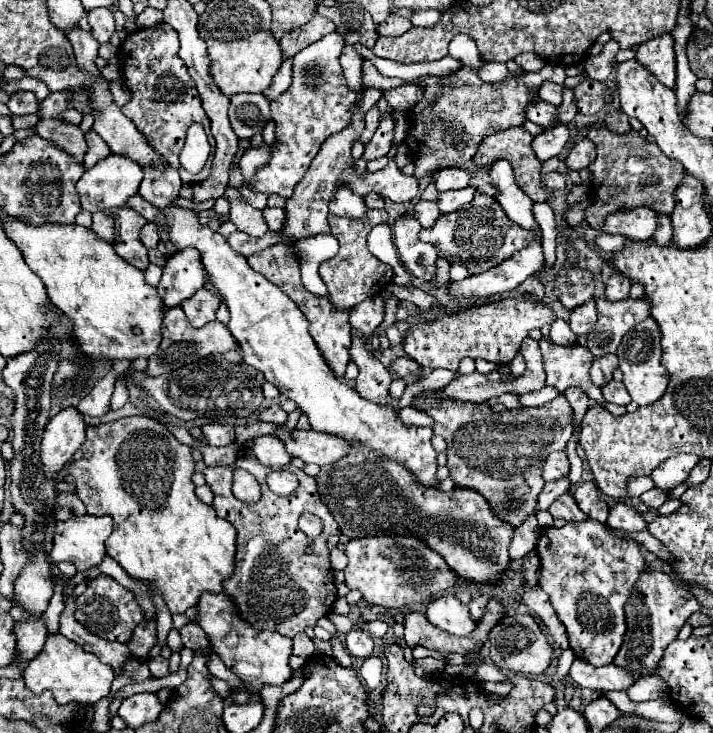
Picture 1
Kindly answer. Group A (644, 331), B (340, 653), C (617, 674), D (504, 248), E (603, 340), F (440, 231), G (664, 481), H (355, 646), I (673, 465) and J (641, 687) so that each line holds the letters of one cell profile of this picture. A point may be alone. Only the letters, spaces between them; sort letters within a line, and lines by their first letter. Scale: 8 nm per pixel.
A
B
C
D F
E
G I
H
J

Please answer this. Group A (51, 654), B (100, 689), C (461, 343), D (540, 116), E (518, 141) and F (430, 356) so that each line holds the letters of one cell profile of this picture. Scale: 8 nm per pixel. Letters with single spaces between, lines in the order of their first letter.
A B
C F
D
E

